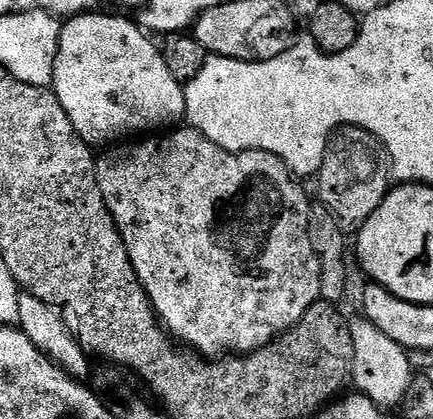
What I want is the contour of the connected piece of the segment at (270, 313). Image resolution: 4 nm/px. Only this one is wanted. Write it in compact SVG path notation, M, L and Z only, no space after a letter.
M189 127L177 129L135 140L138 141L135 145L122 143L117 147L107 148L106 157L100 158L99 161L97 158L93 162L93 184L101 195L107 211L110 212L115 227L118 228L134 273L138 277L138 283L146 293L147 300L150 301L154 316L165 326L175 342L181 343L187 350L206 359L221 359L227 355L241 355L263 349L270 342L287 333L320 297L318 274L315 269L316 258L305 237L305 217L311 209L311 202L306 202L306 193L298 186L301 184L276 155L264 151L233 153L209 141L199 129Z

